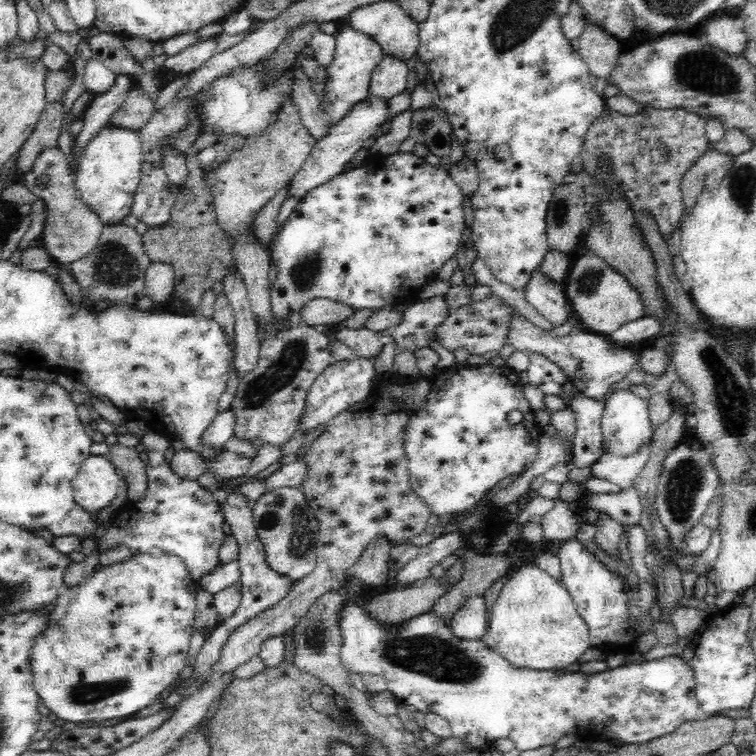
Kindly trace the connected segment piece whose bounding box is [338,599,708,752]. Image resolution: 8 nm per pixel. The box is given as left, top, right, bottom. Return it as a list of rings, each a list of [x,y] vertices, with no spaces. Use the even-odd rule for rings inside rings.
[[[354,599],[348,600],[343,604],[339,610],[338,626],[341,628],[342,644],[340,649],[342,666],[348,672],[356,674],[372,674],[384,677],[388,682],[388,690],[395,696],[399,702],[404,704],[409,703],[414,706],[416,710],[424,714],[434,713],[442,716],[448,720],[451,726],[452,736],[456,738],[463,738],[465,742],[471,746],[472,750],[488,749],[489,745],[493,744],[498,738],[510,738],[514,743],[515,748],[520,752],[524,750],[532,750],[532,748],[542,748],[542,746],[550,746],[560,740],[566,734],[576,734],[577,737],[585,737],[587,740],[592,741],[608,741],[611,745],[620,744],[636,744],[640,741],[652,740],[653,737],[664,736],[665,733],[672,732],[681,724],[692,720],[704,720],[706,716],[699,707],[695,695],[696,679],[694,671],[690,662],[686,663],[684,658],[680,655],[670,655],[663,658],[654,659],[651,661],[635,660],[633,663],[625,663],[614,669],[607,669],[599,673],[583,674],[580,671],[572,672],[570,674],[563,672],[562,669],[556,670],[532,670],[529,668],[514,668],[510,666],[506,659],[502,658],[486,645],[482,639],[468,640],[460,638],[450,629],[448,622],[438,617],[436,613],[419,614],[414,618],[409,618],[403,623],[397,625],[385,625],[378,623],[374,618],[366,613],[366,609],[361,604],[357,604]]]

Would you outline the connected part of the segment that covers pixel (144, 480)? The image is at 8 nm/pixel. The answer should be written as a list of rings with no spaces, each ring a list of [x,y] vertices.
[[[117,443],[111,446],[105,458],[115,467],[118,475],[124,476],[128,484],[128,501],[141,504],[141,501],[146,498],[146,489],[150,485],[150,480],[146,475],[146,464],[140,460],[136,449],[126,448]]]

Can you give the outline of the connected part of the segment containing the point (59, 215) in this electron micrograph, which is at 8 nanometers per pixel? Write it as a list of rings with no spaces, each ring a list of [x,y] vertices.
[[[57,143],[46,145],[22,178],[25,184],[46,205],[46,220],[38,243],[54,258],[55,263],[66,265],[76,262],[92,252],[101,236],[104,223],[81,202],[75,187],[75,177],[70,175],[68,160]]]

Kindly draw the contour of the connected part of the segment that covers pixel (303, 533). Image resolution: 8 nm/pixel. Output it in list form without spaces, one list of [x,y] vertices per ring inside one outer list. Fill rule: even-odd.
[[[278,488],[262,494],[252,503],[253,523],[265,550],[265,562],[278,575],[298,583],[314,571],[319,542],[319,523],[310,509],[302,489]]]

